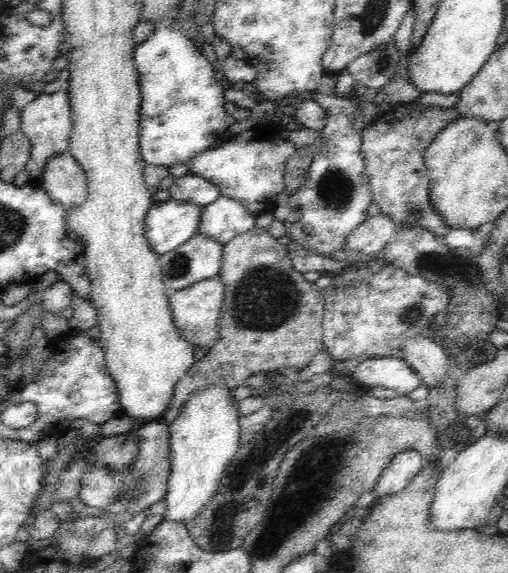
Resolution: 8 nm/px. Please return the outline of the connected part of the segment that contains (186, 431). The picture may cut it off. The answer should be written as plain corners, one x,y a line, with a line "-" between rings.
214,383
208,387
202,387
190,397
179,409
178,416
170,423
170,453
168,463
168,492
166,492
166,512
163,517
166,520
186,523
191,521
205,506
218,490
218,483
226,471
227,465
236,457
240,446
241,417
238,404
228,389
221,383

